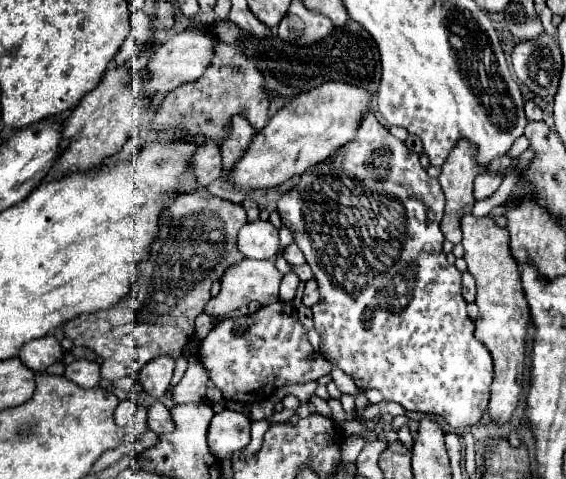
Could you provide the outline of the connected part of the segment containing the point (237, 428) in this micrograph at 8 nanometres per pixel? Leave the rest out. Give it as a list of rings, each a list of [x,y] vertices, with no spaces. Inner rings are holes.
[[[224,408],[214,414],[208,430],[210,450],[216,458],[226,458],[250,444],[250,418]]]

